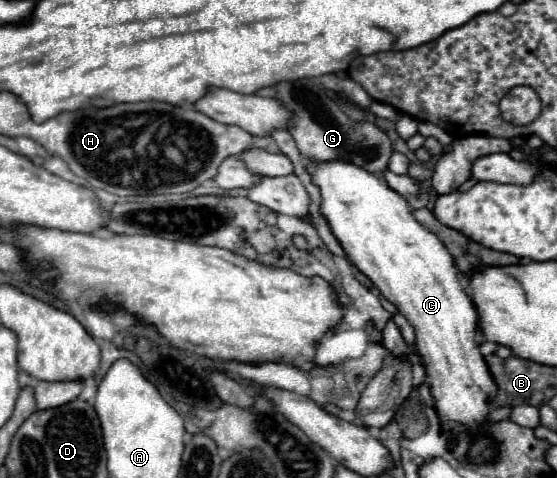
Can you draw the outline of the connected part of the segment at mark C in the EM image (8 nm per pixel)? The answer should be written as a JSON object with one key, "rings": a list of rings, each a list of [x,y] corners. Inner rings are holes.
{"rings":[[[334,160],[334,164],[314,164],[310,176],[322,194],[320,214],[328,220],[330,230],[342,244],[348,260],[362,274],[366,274],[372,280],[372,284],[414,326],[416,352],[424,360],[426,376],[430,380],[430,390],[436,400],[436,412],[442,430],[450,436],[450,430],[454,426],[484,426],[486,416],[490,412],[490,400],[496,392],[496,384],[488,372],[482,354],[478,352],[478,314],[466,290],[462,288],[462,282],[458,280],[458,270],[454,268],[450,252],[446,252],[444,244],[430,230],[422,228],[422,224],[414,220],[406,198],[398,196],[398,192],[394,192],[386,182],[382,182],[382,178],[374,176],[372,172],[362,172],[362,168],[354,168],[354,164],[350,162]]]}

